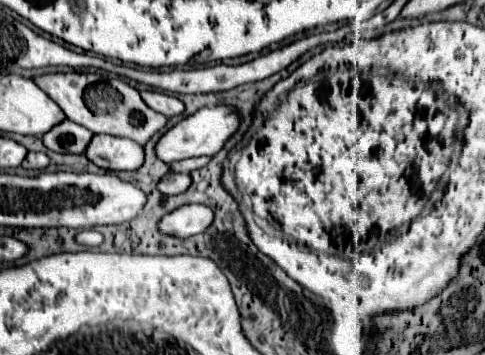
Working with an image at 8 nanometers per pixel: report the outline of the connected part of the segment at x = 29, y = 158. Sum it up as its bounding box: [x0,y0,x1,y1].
[22,153,50,169]

